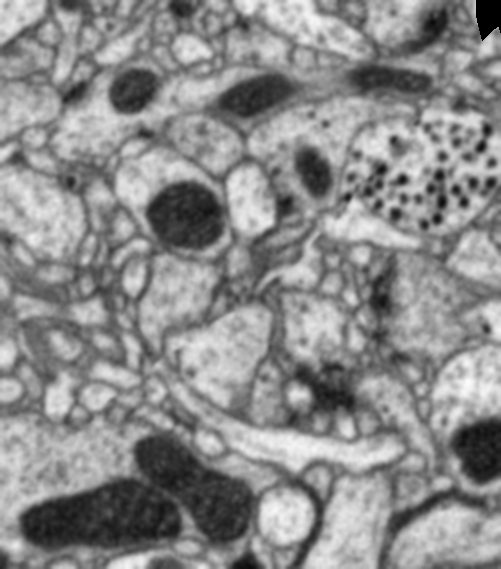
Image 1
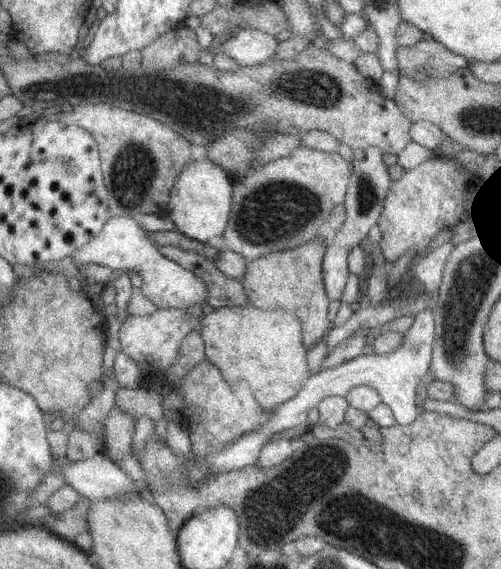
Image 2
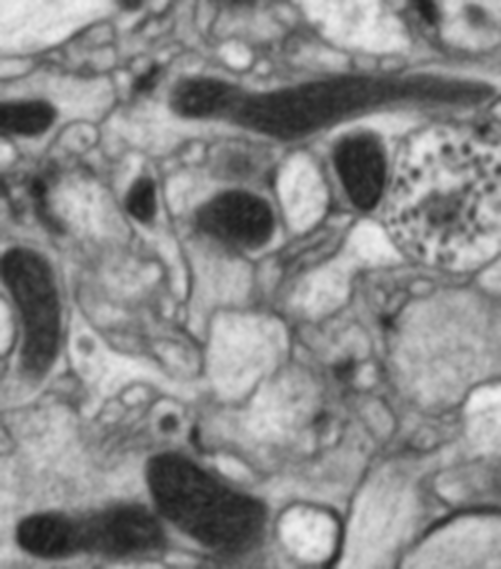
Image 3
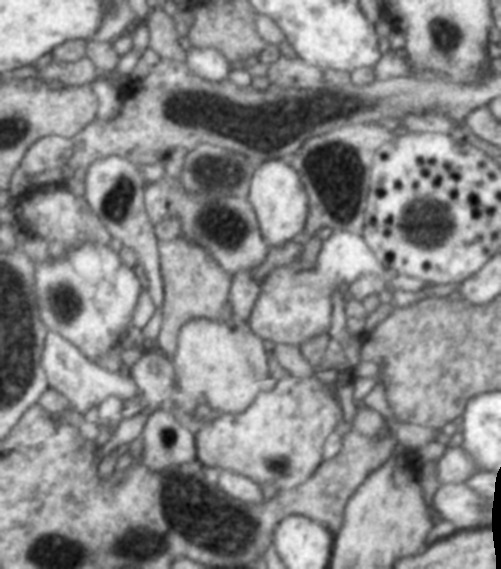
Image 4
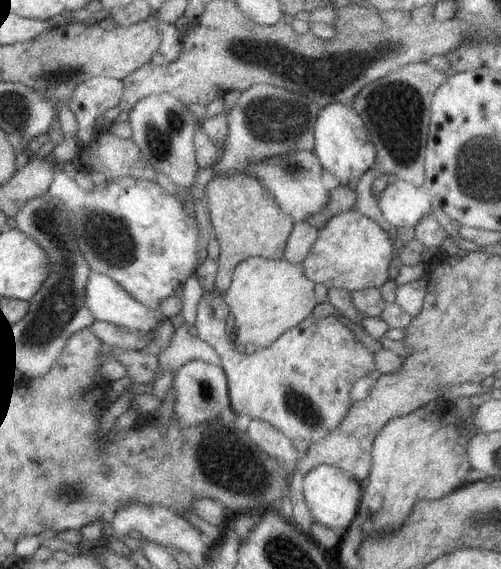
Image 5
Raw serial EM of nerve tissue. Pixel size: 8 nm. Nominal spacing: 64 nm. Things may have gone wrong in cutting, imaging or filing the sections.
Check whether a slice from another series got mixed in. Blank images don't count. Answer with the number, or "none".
none

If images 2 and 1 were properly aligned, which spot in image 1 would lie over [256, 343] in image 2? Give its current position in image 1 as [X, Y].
[223, 332]

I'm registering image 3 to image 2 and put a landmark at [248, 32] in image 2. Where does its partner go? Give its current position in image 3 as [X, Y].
[240, 39]

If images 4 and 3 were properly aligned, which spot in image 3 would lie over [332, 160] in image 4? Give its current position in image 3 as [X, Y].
[357, 146]

